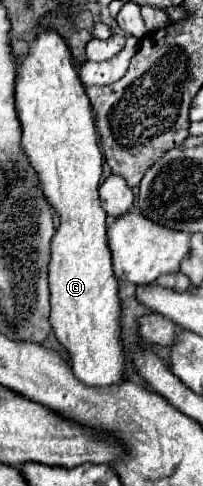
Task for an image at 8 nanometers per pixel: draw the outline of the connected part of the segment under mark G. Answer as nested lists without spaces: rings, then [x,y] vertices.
[[[44,29],[44,31],[34,31],[32,39],[28,41],[28,53],[22,57],[16,57],[16,113],[20,119],[20,127],[22,127],[22,149],[30,161],[30,165],[34,167],[34,171],[40,177],[44,195],[48,197],[48,201],[52,203],[52,207],[60,213],[60,227],[52,239],[52,257],[50,257],[50,325],[54,329],[56,339],[66,347],[66,351],[70,353],[70,361],[72,361],[72,369],[74,375],[82,381],[88,383],[90,387],[106,387],[106,385],[116,385],[124,379],[124,353],[122,353],[122,345],[118,343],[120,339],[120,301],[118,301],[118,281],[112,273],[112,263],[110,263],[110,249],[106,243],[106,215],[104,209],[100,205],[98,199],[98,181],[102,175],[102,153],[100,153],[100,145],[98,145],[98,135],[96,135],[96,127],[94,127],[94,119],[92,119],[92,107],[90,107],[90,99],[84,91],[84,85],[72,65],[72,53],[70,47],[66,45],[66,41],[54,31],[54,29]]]

